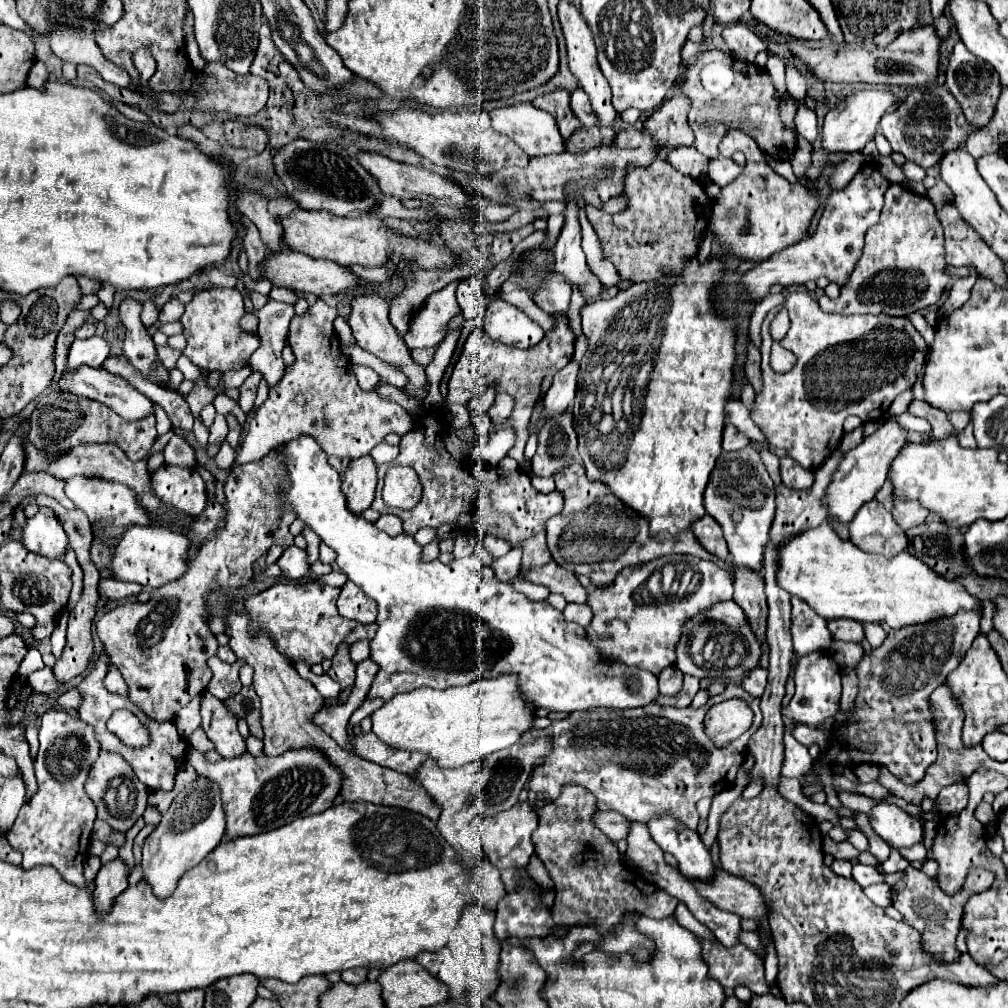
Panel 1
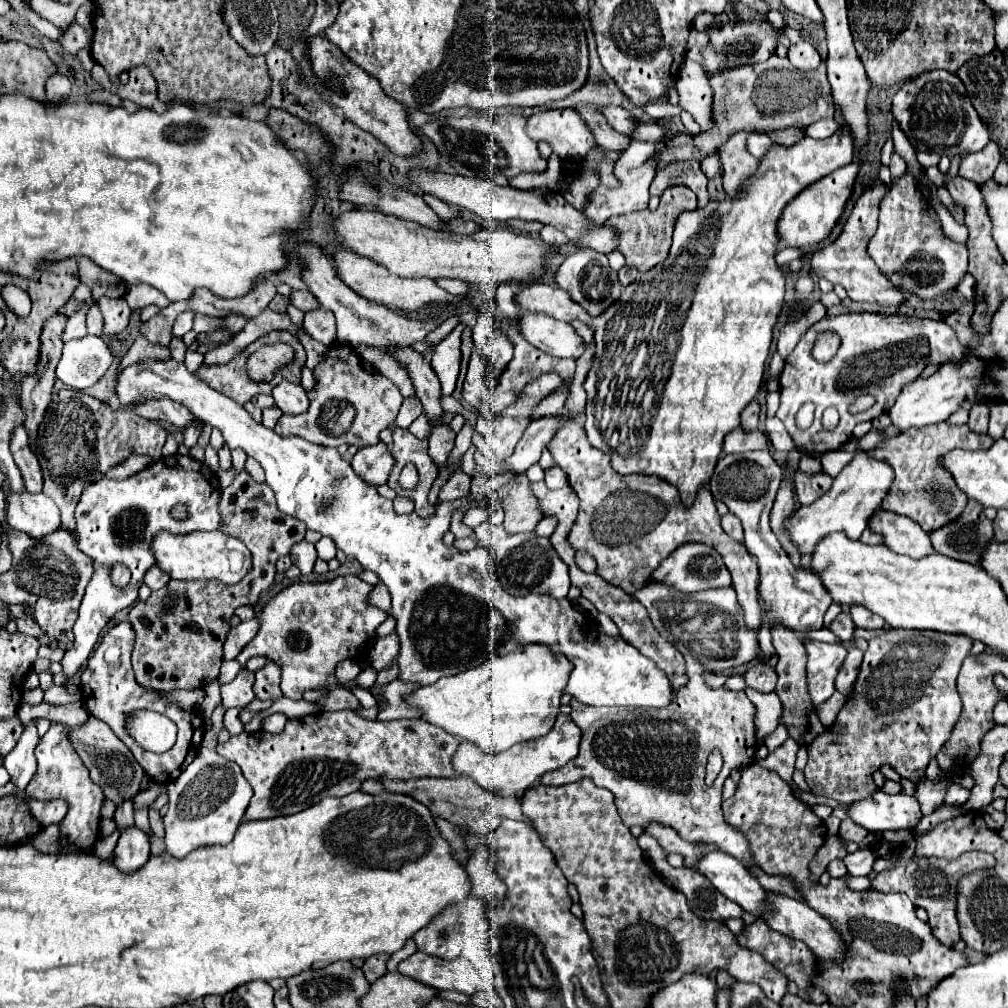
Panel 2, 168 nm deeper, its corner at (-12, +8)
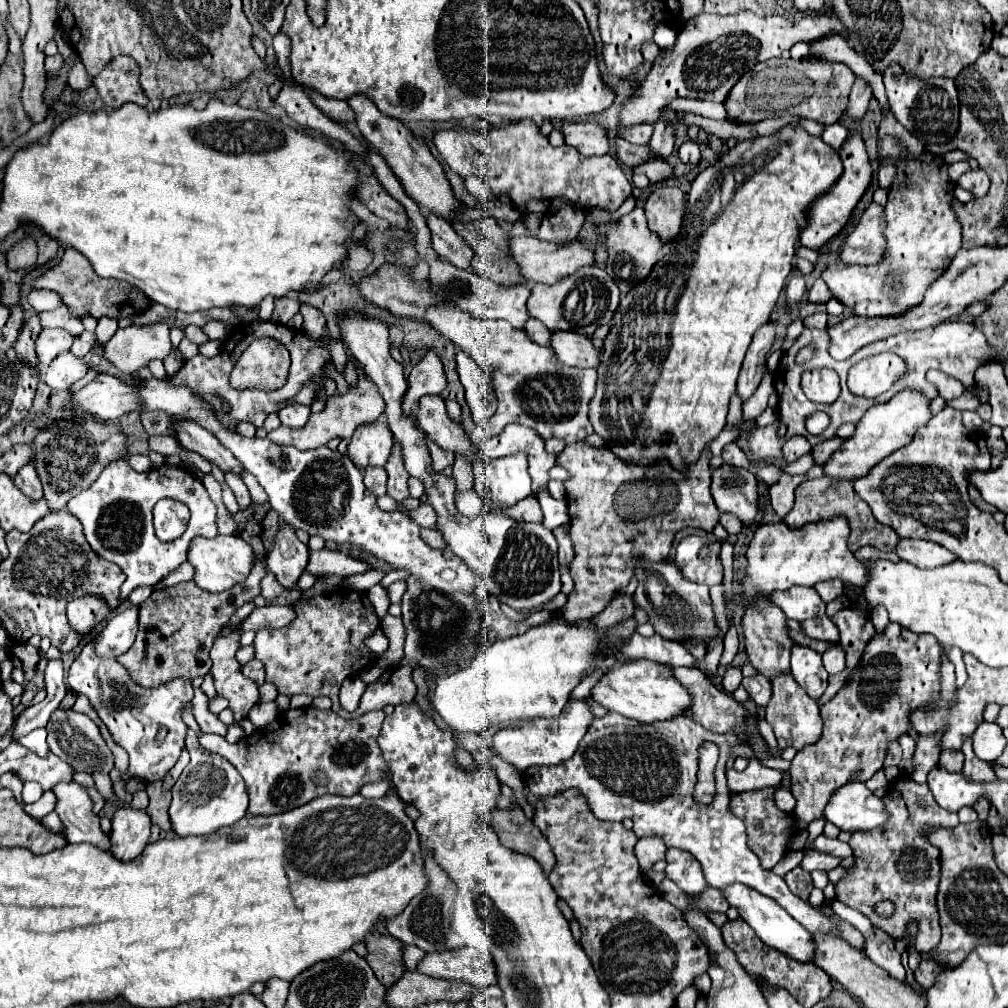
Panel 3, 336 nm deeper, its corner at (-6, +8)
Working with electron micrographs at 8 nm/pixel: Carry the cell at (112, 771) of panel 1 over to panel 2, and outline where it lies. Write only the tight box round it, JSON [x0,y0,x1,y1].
[70,716,146,806]

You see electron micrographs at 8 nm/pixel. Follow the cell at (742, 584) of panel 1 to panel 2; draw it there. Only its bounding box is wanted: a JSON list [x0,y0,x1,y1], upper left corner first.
[770,624,824,746]

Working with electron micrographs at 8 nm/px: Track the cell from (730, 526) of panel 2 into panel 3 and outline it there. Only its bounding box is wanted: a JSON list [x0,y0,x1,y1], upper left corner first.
[720,514,742,534]

